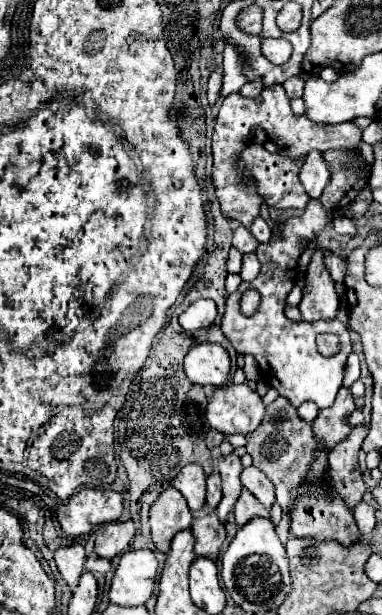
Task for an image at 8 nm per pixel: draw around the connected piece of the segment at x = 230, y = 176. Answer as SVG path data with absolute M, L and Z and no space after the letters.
M281 84L265 87L262 92L262 102L256 104L254 100L242 96L240 92L228 94L222 104L220 112L216 118L214 126L214 136L212 136L212 154L214 154L214 186L216 186L216 196L222 206L222 214L228 218L236 218L242 222L246 228L252 224L252 220L260 212L260 196L256 196L256 188L240 186L240 172L236 172L236 156L252 142L252 128L259 126L266 130L270 140L274 140L280 146L280 152L284 156L306 156L310 150L332 150L332 148L356 148L362 138L362 130L356 128L352 122L342 122L342 124L312 124L304 114L296 116L290 108L290 98L286 96Z

